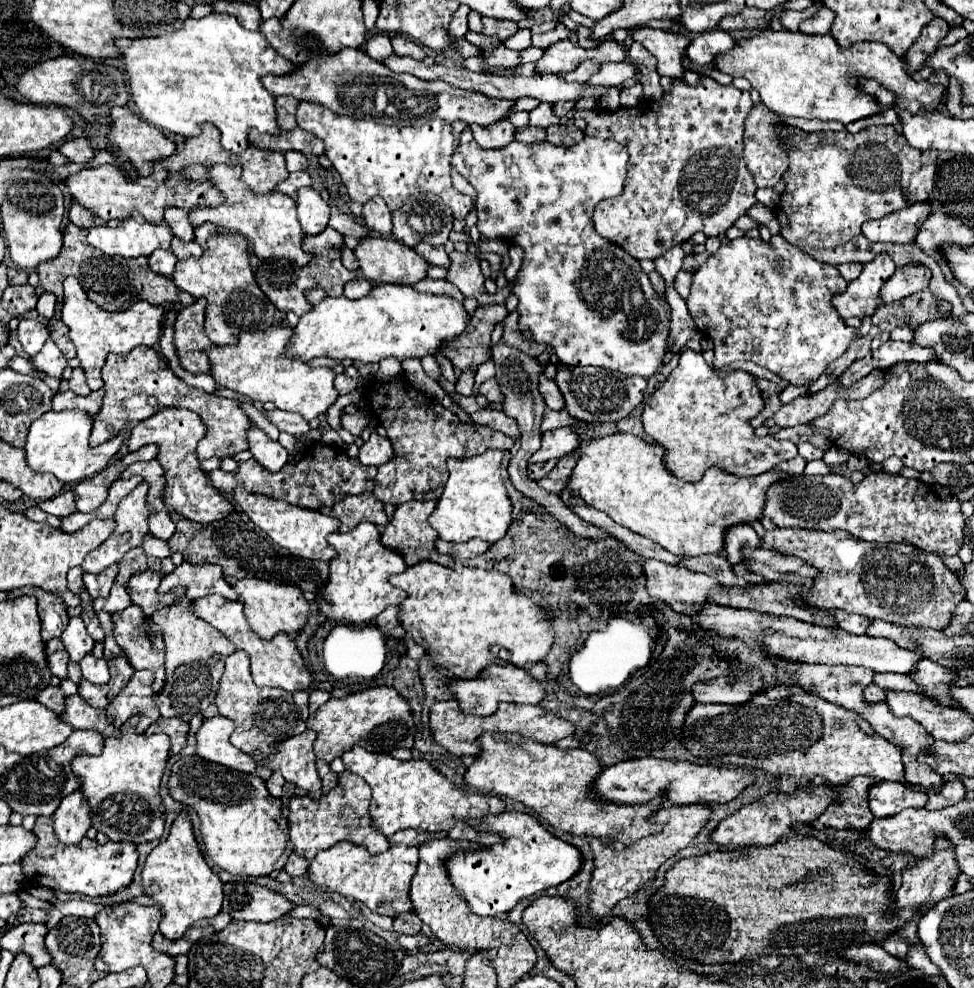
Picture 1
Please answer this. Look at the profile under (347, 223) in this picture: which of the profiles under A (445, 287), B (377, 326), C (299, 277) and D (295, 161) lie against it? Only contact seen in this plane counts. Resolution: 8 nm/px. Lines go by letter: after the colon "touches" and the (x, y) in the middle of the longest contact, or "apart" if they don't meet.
A: apart
B: apart
C: touches (336, 230)
D: apart

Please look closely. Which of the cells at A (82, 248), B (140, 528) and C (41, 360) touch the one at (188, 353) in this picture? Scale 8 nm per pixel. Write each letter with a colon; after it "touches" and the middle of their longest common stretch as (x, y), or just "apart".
A: touches (188, 305)
B: apart
C: apart

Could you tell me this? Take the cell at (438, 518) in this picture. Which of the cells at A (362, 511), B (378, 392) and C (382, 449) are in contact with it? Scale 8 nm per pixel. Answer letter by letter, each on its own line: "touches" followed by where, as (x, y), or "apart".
A: apart
B: touches (462, 459)
C: apart

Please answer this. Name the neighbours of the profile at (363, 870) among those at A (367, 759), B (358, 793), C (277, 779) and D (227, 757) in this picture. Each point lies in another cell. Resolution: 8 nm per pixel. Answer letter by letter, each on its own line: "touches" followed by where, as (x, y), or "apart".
A: touches (415, 828)
B: touches (354, 843)
C: apart
D: apart

